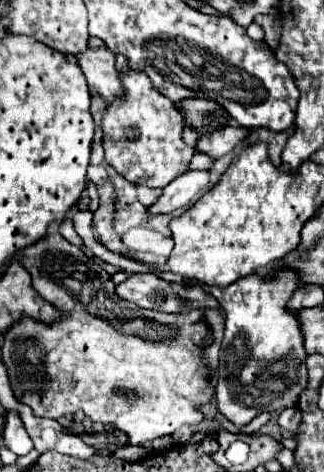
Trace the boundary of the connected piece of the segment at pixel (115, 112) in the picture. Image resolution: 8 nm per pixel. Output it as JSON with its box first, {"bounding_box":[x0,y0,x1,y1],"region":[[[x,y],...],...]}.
{"bounding_box":[102,72,194,188],"region":[[[120,72],[120,82],[124,98],[108,104],[102,116],[104,160],[132,184],[164,188],[186,172],[194,156],[194,148],[182,140],[182,116],[176,106],[150,84],[144,72]]]}

